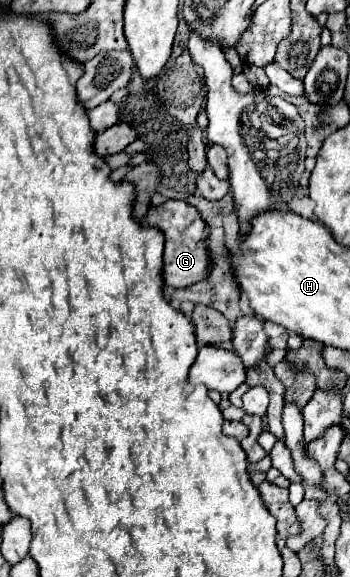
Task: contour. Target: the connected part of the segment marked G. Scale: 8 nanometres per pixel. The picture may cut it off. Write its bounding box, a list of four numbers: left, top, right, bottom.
[142,201,210,287]

